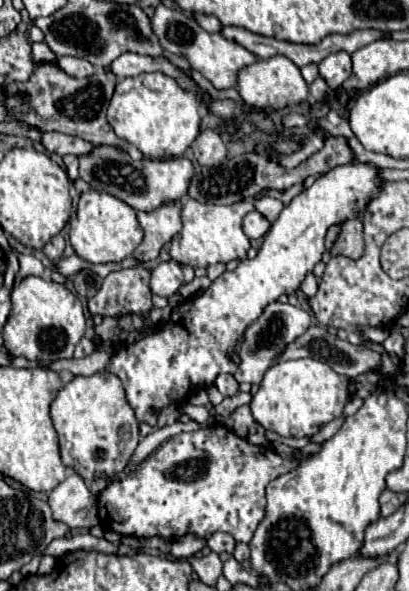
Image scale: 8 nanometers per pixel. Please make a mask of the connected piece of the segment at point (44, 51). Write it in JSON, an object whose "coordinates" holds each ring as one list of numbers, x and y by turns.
{"coordinates":[[43,42,33,43,32,46,32,59,36,62,51,62,57,59,57,56,52,52,52,50]]}

